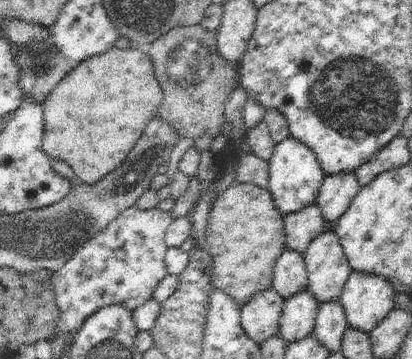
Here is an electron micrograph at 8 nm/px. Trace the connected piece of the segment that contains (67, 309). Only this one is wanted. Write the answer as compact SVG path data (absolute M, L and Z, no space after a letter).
M133 205L79 249L59 271L52 272L51 281L60 319L67 324L69 330L74 333L76 329L79 331L82 323L102 307L121 304L135 311L152 297L159 282L168 274L165 256L169 247L164 237L173 220L171 211L166 212L157 207L141 210Z

